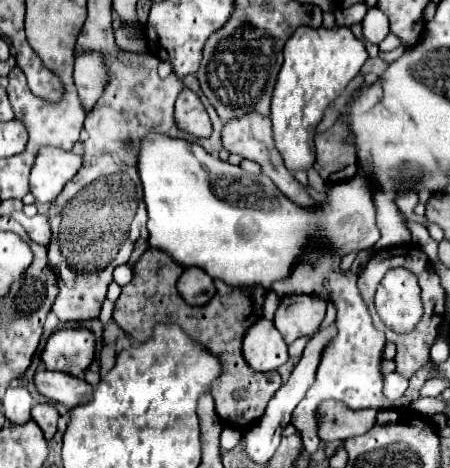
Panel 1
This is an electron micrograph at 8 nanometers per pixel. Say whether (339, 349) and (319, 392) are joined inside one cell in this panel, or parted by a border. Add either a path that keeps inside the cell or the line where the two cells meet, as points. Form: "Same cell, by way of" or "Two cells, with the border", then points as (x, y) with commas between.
Same cell, by way of (335, 371)

